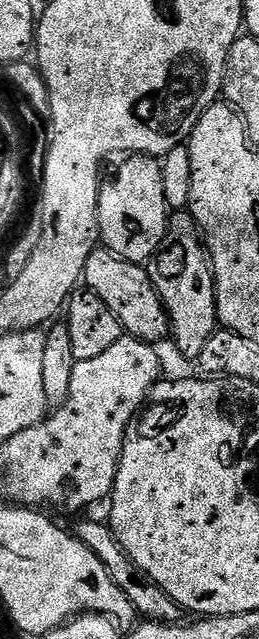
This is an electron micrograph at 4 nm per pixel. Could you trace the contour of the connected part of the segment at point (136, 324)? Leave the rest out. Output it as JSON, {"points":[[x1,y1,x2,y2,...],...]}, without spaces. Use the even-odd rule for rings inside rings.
{"points":[[100,246,93,254,89,254,89,262,85,262,83,280,86,287,117,314,124,333,135,336,139,340,159,342,162,336,166,337,169,332,167,311,163,308,161,298,155,293,151,285,151,276,142,264,130,264,128,260,121,260,111,255,106,248]]}

